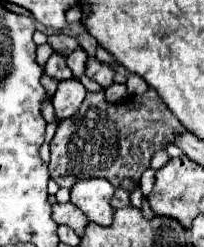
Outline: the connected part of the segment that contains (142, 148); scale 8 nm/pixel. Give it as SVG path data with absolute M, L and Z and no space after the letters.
M154 89L124 103L108 103L104 91L88 93L80 109L70 119L58 123L58 131L50 143L50 177L66 189L78 177L102 177L114 187L122 185L132 191L140 175L150 167L152 155L172 143L174 133L180 131L184 131L182 123Z

